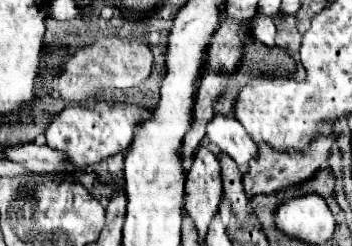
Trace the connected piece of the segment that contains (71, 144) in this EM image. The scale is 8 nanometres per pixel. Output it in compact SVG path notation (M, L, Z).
M101 101L87 105L70 105L49 123L45 137L49 147L65 151L77 167L87 167L129 149L129 145L133 143L133 129L140 121L151 116L151 111L145 108L122 102L113 104Z

